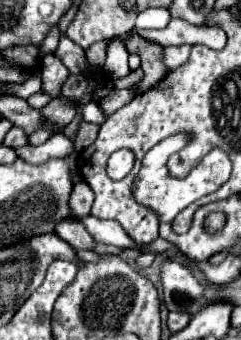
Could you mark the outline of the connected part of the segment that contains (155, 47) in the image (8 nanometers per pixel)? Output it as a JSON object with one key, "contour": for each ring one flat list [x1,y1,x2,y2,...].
{"contour":[[133,31,125,41,125,47,129,53,135,53,141,57,141,69,145,71,145,77,135,85,135,91,143,91,151,83,157,83,159,79,165,77,167,67,163,63,163,47,159,43,147,41,137,31]]}

